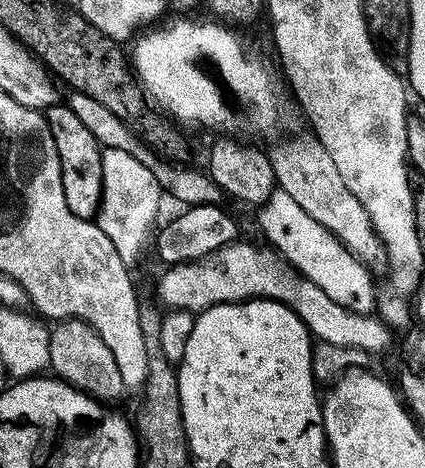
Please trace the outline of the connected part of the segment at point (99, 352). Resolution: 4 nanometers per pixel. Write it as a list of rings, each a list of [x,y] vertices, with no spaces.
[[[63,319],[55,322],[49,328],[50,344],[48,357],[50,358],[49,370],[59,379],[71,383],[77,391],[90,395],[103,405],[110,405],[113,399],[124,395],[126,386],[120,377],[120,369],[116,366],[116,359],[112,351],[96,333],[92,325],[82,319]]]

